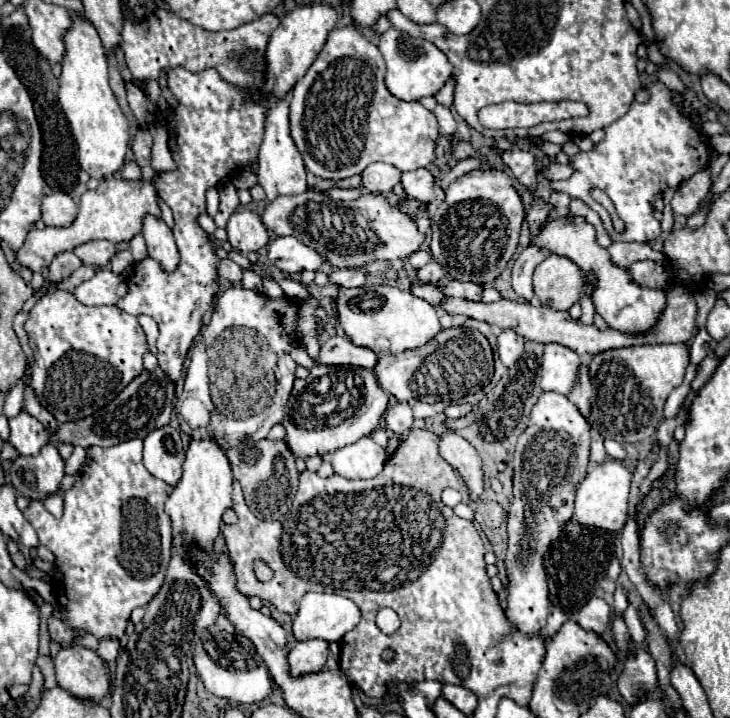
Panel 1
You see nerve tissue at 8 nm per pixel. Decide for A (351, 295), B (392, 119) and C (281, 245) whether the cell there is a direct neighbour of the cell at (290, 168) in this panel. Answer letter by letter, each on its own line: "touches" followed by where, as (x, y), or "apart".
A: apart
B: touches (292, 138)
C: apart

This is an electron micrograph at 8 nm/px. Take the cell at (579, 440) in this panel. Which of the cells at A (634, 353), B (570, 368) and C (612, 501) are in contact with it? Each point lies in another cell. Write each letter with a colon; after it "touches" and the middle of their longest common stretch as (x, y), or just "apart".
A: touches (589, 424)
B: touches (556, 392)
C: touches (575, 495)

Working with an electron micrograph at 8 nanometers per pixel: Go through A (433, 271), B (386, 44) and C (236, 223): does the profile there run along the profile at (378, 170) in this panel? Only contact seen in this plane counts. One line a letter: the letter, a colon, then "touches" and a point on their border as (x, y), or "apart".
A: apart
B: apart
C: apart

